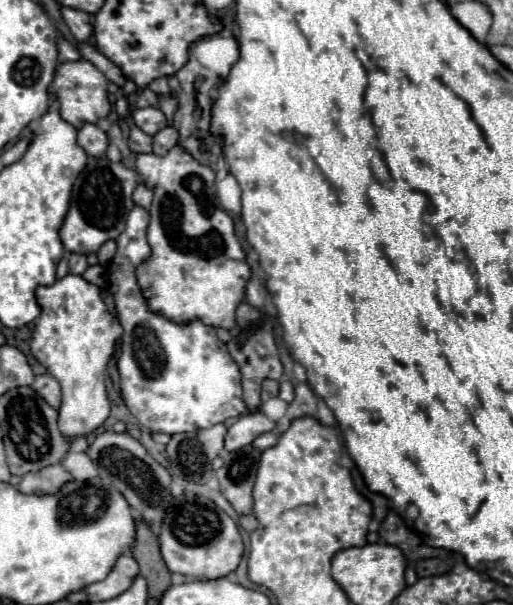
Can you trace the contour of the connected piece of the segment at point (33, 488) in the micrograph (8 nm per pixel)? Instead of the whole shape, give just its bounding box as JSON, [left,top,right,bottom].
[19,464,73,494]

